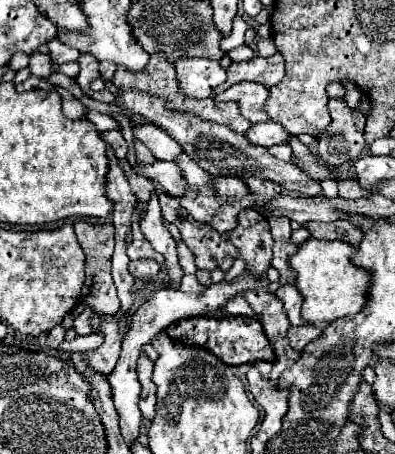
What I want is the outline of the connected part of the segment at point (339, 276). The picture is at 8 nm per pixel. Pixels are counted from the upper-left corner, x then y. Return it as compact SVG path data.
M308 239L292 257L290 265L296 271L296 287L304 297L302 317L308 323L324 325L346 315L356 315L366 307L370 273L352 263L355 252L355 248L344 241Z

